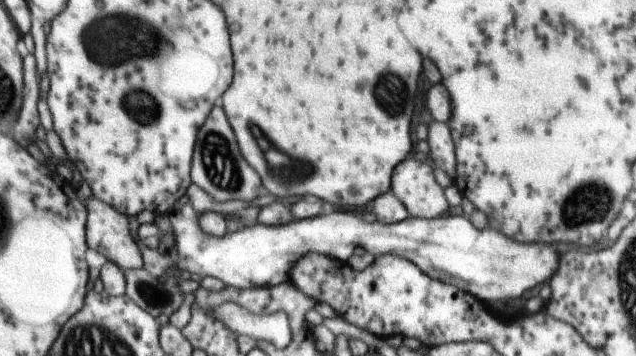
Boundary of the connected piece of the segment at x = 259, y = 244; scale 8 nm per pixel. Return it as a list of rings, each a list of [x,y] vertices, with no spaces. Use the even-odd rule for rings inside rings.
[[[189,201],[175,213],[168,217],[170,228],[175,235],[175,270],[180,273],[189,273],[197,275],[200,279],[203,277],[215,277],[223,282],[223,285],[234,287],[235,289],[261,289],[261,287],[273,287],[277,283],[287,281],[291,267],[297,263],[299,257],[307,253],[317,253],[325,255],[329,259],[344,262],[353,255],[355,247],[361,247],[367,253],[383,255],[391,253],[401,259],[412,261],[421,273],[439,281],[449,281],[449,285],[457,285],[457,289],[465,289],[465,293],[473,293],[473,297],[481,301],[497,301],[497,299],[515,299],[523,291],[533,289],[539,283],[545,283],[559,265],[559,253],[553,245],[521,245],[515,243],[507,237],[503,237],[499,231],[493,229],[475,229],[471,225],[469,218],[461,215],[435,217],[433,219],[408,217],[393,224],[382,224],[375,220],[371,223],[361,220],[359,215],[353,215],[349,211],[333,211],[327,215],[317,215],[303,219],[303,221],[291,221],[285,225],[269,227],[268,225],[253,225],[247,229],[237,229],[233,233],[225,233],[221,237],[203,232],[197,225],[197,214],[190,207]]]

